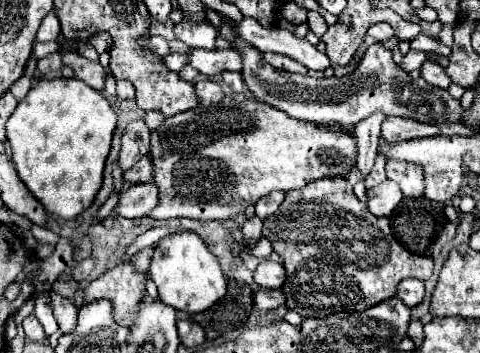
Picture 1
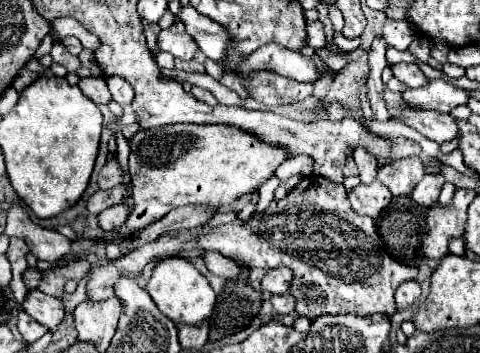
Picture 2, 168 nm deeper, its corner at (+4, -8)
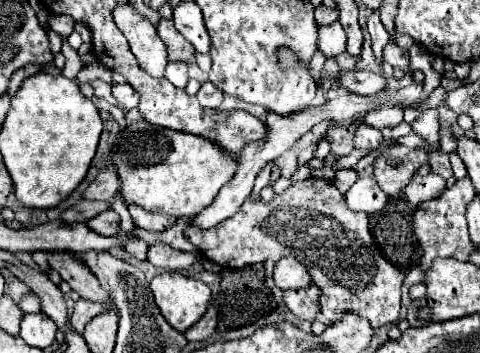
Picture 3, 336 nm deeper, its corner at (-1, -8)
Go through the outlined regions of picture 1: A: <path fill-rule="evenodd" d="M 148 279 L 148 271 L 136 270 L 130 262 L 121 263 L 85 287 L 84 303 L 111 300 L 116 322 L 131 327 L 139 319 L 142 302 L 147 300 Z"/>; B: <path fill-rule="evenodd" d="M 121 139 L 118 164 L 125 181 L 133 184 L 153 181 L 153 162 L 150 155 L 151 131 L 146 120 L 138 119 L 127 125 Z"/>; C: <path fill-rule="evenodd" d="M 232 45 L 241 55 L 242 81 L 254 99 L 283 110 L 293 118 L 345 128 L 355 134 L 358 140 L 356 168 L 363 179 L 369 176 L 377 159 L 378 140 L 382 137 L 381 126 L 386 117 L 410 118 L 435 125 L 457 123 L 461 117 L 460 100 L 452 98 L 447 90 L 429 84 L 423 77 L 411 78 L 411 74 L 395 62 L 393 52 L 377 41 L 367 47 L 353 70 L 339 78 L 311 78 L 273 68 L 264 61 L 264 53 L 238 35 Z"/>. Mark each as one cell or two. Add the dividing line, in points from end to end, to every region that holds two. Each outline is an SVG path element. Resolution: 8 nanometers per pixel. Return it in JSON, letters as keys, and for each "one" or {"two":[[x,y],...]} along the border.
{"A":"one","B":{"two":[[149,153],[146,152],[123,172]]},"C":{"two":[[386,116],[376,111],[361,120],[352,131]]}}

